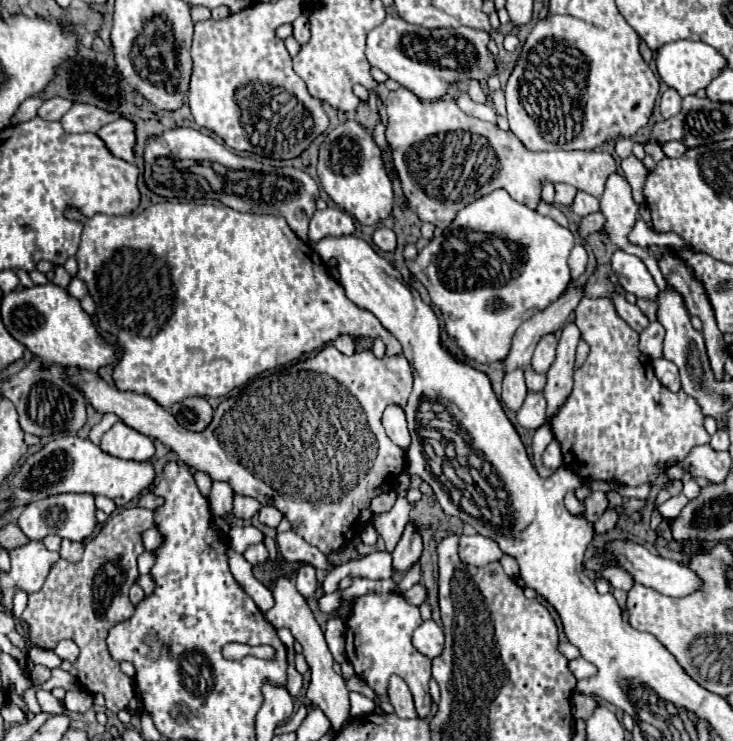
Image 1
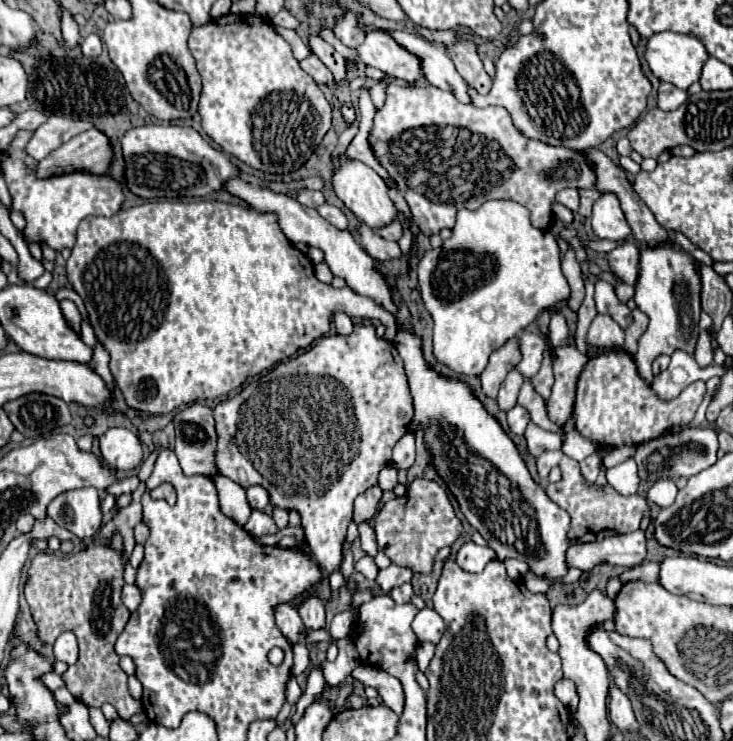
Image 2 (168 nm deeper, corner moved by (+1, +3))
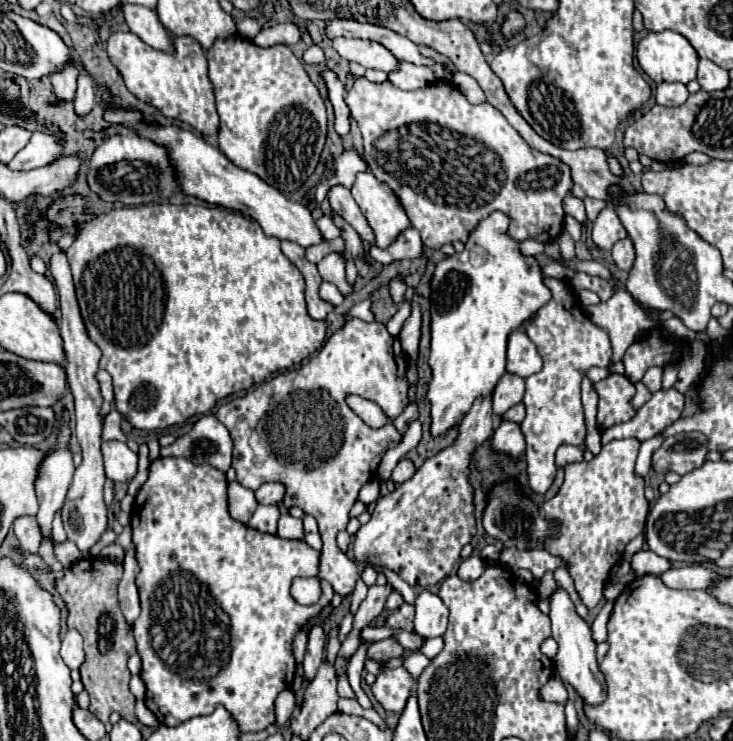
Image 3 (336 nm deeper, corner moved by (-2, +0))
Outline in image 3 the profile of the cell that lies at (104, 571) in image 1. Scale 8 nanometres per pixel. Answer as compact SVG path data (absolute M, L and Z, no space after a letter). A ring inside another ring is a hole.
M88 557L76 561L64 571L64 577L54 581L54 589L60 593L68 607L68 629L76 629L84 637L86 661L80 667L82 683L90 695L90 713L108 725L112 711L118 711L126 721L142 725L134 715L134 695L128 691L130 671L126 661L136 653L136 643L132 637L132 627L126 623L120 603L118 603L118 583L122 579L122 565L110 563L98 557Z

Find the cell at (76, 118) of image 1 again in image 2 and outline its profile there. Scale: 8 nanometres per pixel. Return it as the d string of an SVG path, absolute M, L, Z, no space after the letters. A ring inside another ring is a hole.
M49 116L33 132L31 140L27 142L25 152L35 160L43 160L55 148L59 148L59 144L65 144L67 140L71 140L79 132L85 132L87 128L91 128L91 124L83 122L83 120L71 120L71 118L63 118L63 116Z

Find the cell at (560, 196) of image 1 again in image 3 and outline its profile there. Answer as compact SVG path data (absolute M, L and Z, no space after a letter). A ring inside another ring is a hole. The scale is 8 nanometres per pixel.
M566 195L566 199L564 199L564 211L566 211L568 215L572 215L572 217L574 217L576 221L580 221L580 223L586 221L584 203L582 203L582 199L578 199L578 197L574 197L574 195Z

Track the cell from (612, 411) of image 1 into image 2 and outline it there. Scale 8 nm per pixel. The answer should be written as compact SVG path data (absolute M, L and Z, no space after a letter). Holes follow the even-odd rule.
M611 350L591 358L577 382L575 400L575 426L581 436L597 442L599 446L619 448L623 444L643 444L659 438L667 428L675 424L687 424L693 420L701 400L705 396L705 382L697 380L689 384L675 400L663 402L655 396L651 386L647 386L633 362L633 358L623 350Z

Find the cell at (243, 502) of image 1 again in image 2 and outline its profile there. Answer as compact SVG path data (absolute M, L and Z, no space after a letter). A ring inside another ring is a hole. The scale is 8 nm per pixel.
M249 486L247 488L247 498L249 498L251 508L263 510L269 504L269 492L263 486Z

